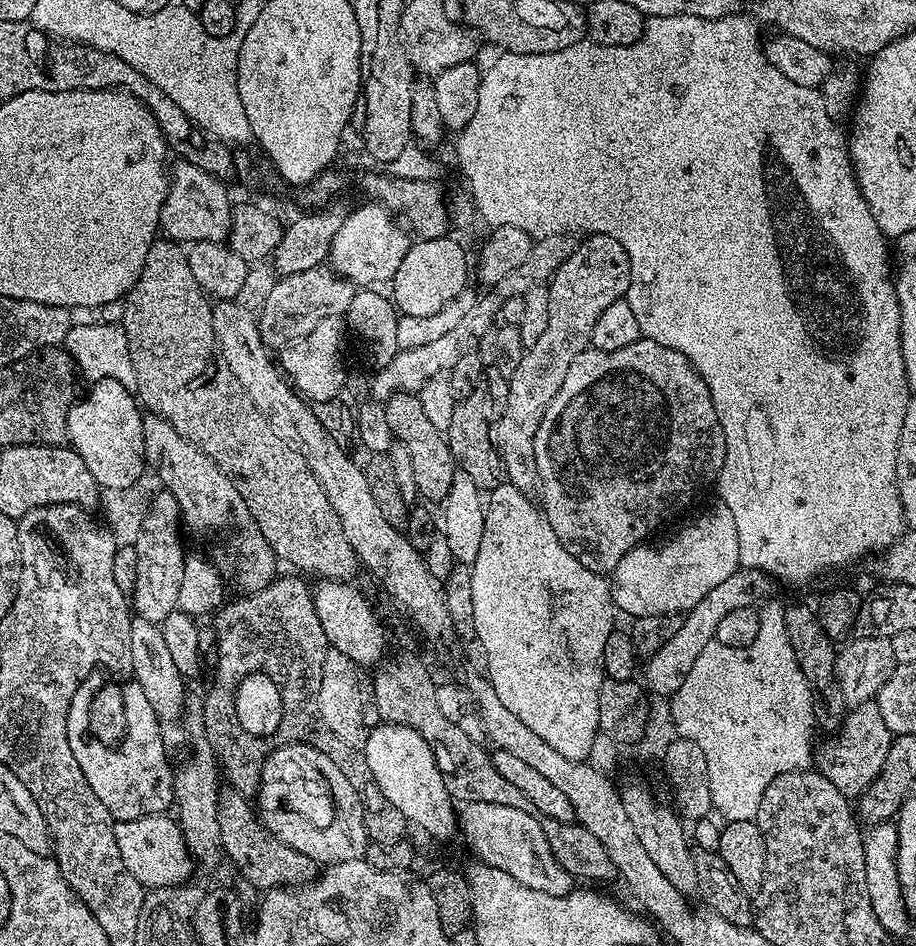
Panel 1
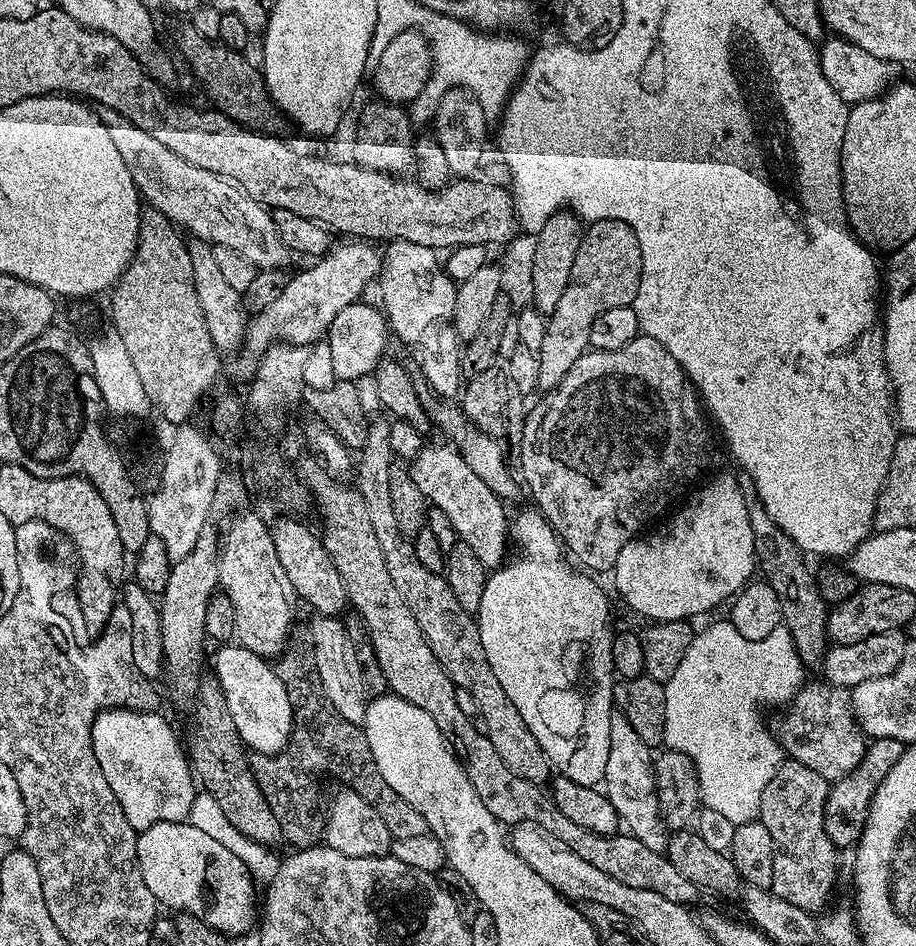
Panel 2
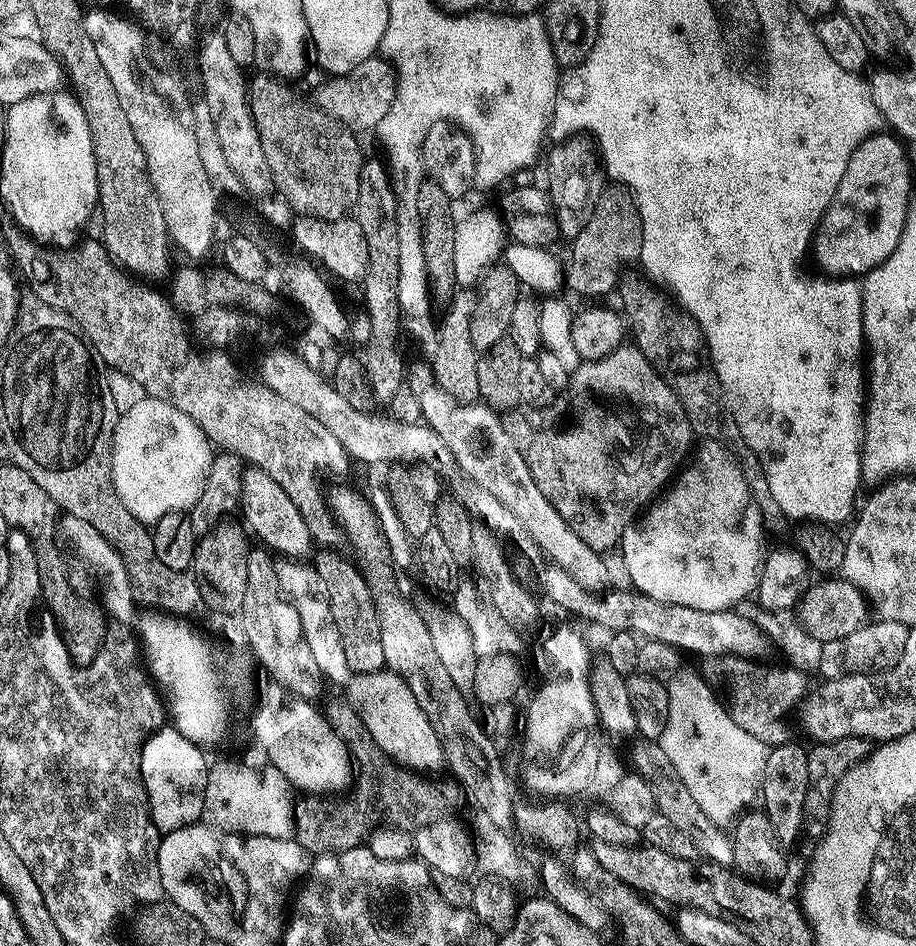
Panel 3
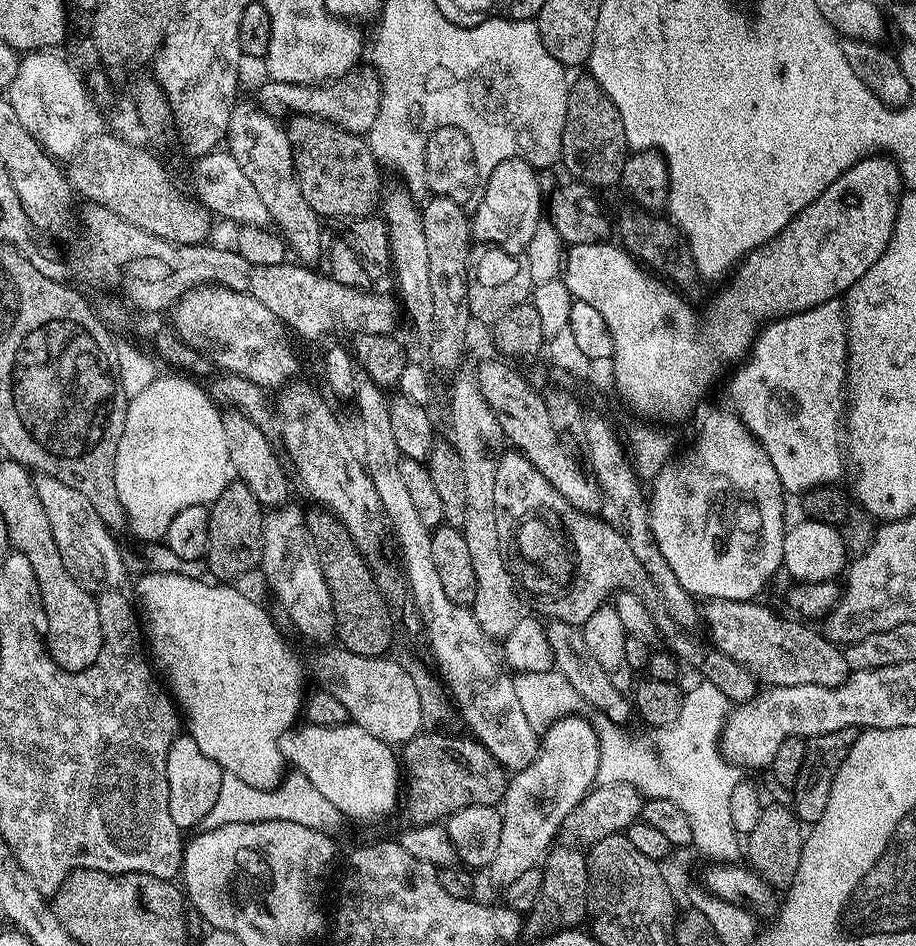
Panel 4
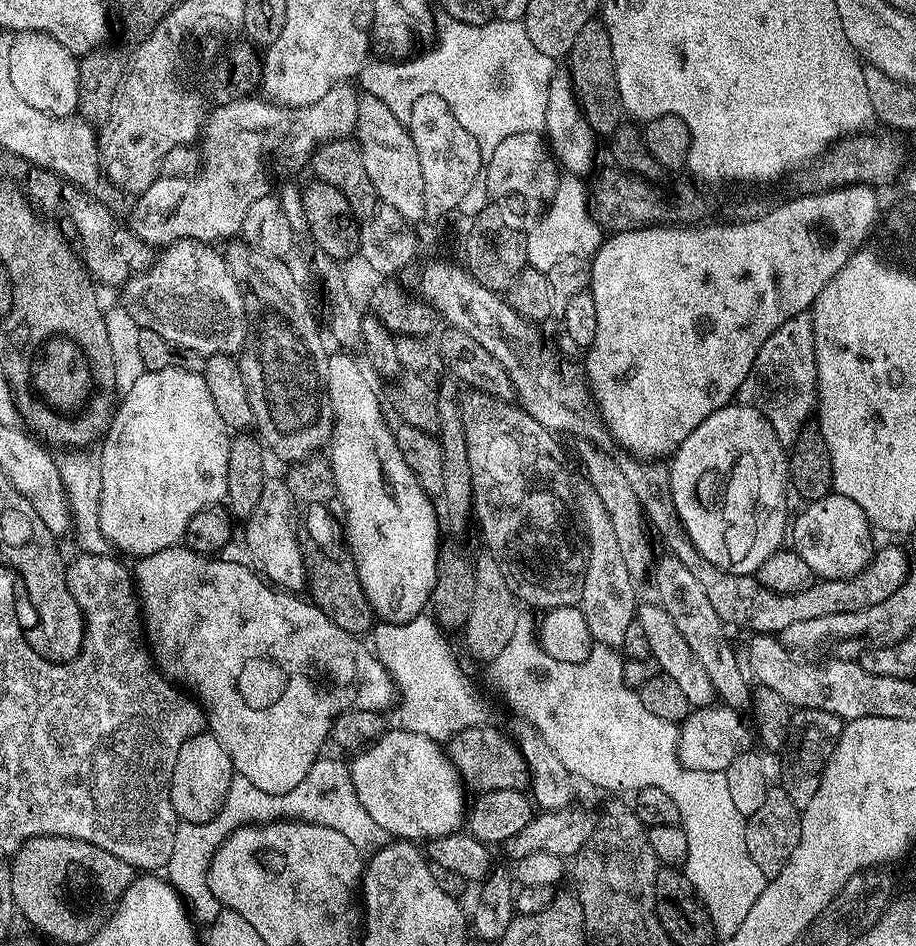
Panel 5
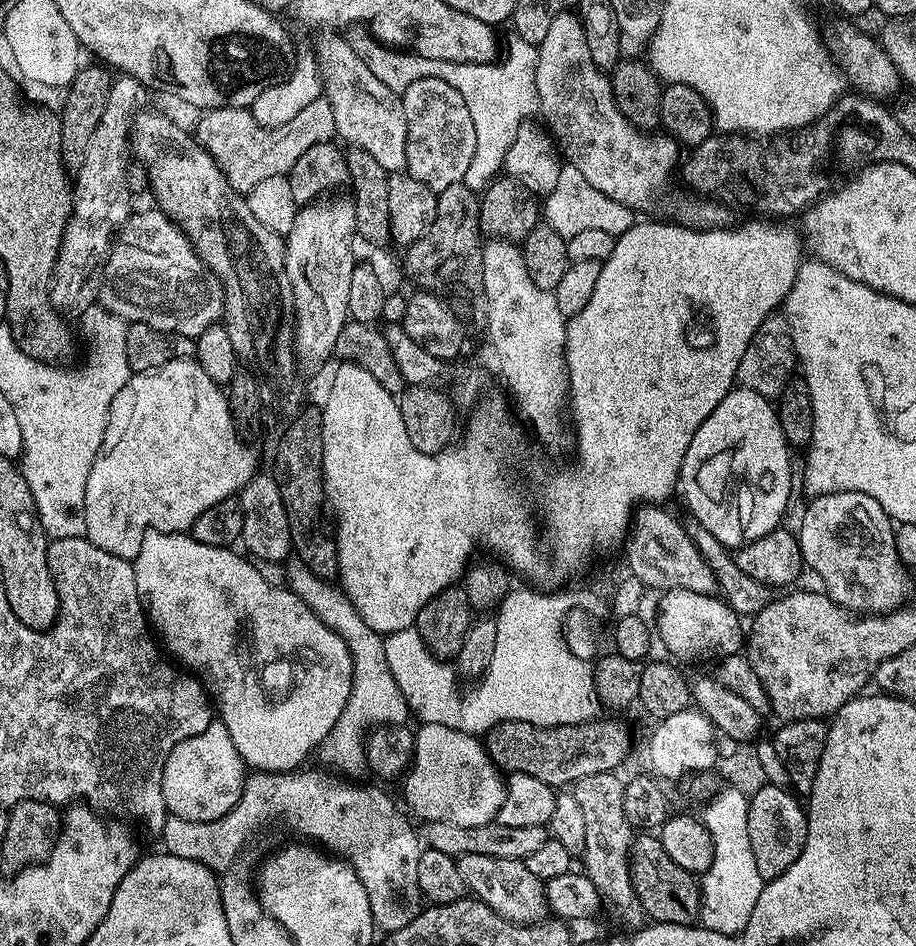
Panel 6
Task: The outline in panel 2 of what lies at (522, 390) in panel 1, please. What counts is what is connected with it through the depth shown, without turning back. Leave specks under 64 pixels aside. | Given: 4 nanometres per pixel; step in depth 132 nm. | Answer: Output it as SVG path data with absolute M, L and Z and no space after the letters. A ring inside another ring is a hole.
M593 220L583 229L578 254L574 254L574 266L570 270L570 282L558 306L546 320L545 337L538 353L537 389L551 390L558 387L562 378L570 374L570 366L578 362L583 352L589 351L590 326L598 314L614 310L614 306L630 308L638 294L642 278L642 250L634 230L626 222L617 220Z

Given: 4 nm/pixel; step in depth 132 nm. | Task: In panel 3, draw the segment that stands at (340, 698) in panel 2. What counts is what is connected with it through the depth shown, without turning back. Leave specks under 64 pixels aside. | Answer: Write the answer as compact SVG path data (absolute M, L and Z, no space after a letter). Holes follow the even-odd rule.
M280 558L275 561L278 576L278 586L284 599L298 612L298 619L302 624L302 634L306 643L318 662L323 679L328 684L347 685L353 673L350 666L346 666L346 650L342 650L342 634L338 634L338 625L334 623L334 614L330 611L330 594L326 590L326 582L322 582L315 567L309 563Z

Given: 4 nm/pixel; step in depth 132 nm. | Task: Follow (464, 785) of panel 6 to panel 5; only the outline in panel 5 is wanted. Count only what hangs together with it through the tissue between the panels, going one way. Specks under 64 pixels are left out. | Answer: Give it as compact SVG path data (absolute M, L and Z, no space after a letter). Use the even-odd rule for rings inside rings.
M385 731L379 739L373 740L351 757L353 760L352 764L350 763L350 773L352 785L358 794L358 802L366 806L370 818L374 818L374 822L378 822L384 833L392 838L428 842L437 836L450 836L461 831L466 820L466 788L448 759L445 749L437 741L422 734L397 731Z

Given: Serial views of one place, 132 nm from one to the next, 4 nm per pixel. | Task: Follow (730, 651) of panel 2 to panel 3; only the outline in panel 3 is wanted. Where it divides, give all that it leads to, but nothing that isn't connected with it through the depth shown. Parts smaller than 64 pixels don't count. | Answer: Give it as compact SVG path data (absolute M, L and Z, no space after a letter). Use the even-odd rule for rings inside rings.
M681 670L674 679L667 681L670 714L666 730L660 735L658 743L678 770L682 782L686 782L686 790L692 788L690 795L694 802L698 802L698 806L702 806L706 818L715 820L721 826L728 826L745 810L751 809L755 805L752 803L757 803L770 748L754 738L754 734L745 725L734 719L731 711L722 703L721 697L719 700L712 693L711 686L698 673L688 671ZM688 748L692 748L693 756L687 756Z

